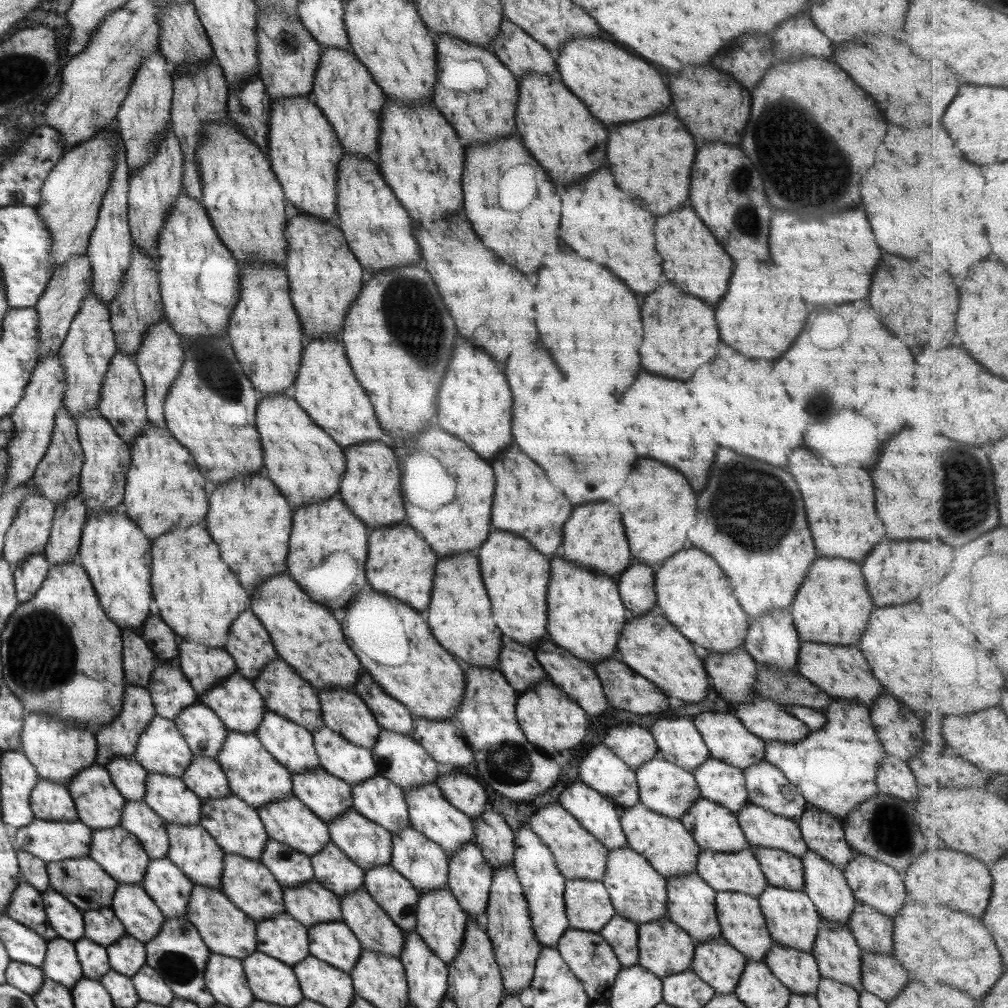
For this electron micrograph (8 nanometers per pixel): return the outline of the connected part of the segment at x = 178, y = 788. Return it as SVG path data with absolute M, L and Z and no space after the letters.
M146 773L145 788L142 800L165 823L197 825L200 821L201 801L181 779Z

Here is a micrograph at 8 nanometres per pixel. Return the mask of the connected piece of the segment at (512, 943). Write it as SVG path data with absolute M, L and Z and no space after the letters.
M506 864L501 868L495 868L491 882L485 912L487 927L484 931L492 946L494 961L502 978L504 994L518 995L523 988L530 986L535 959L542 946L533 936L527 901L524 899L521 883L513 867Z

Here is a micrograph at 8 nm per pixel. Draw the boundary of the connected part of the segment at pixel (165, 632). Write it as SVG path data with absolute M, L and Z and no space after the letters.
M156 612L145 619L139 630L140 637L151 649L154 658L160 662L176 663L178 658L178 638L162 621Z

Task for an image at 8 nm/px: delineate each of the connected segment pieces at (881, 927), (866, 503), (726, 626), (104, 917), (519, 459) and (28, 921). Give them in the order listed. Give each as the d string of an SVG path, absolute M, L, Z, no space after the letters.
M855 902L847 927L862 951L891 954L893 921L888 916Z
M797 450L789 456L787 472L795 478L801 490L816 557L845 558L859 564L885 534L881 520L873 512L873 484L869 470L863 470L861 466L861 462L833 466L831 462L825 462L825 458L817 454L811 456L805 450Z
M697 548L671 554L655 568L653 592L659 612L663 610L663 617L690 643L719 654L743 646L749 618L732 595L732 588L722 570L707 554Z
M110 908L82 911L83 937L99 946L107 947L124 935L124 926Z
M509 446L503 454L499 454L491 462L491 468L495 474L491 524L497 530L525 538L542 556L549 559L553 557L555 550L561 547L563 524L571 514L571 504L567 502L567 498L561 492L551 490L545 472L537 464L533 464L525 454L521 454L517 446Z
M25 881L16 886L4 914L11 917L11 920L18 921L19 924L26 925L29 929L34 929L43 940L58 938L45 916L40 892Z

